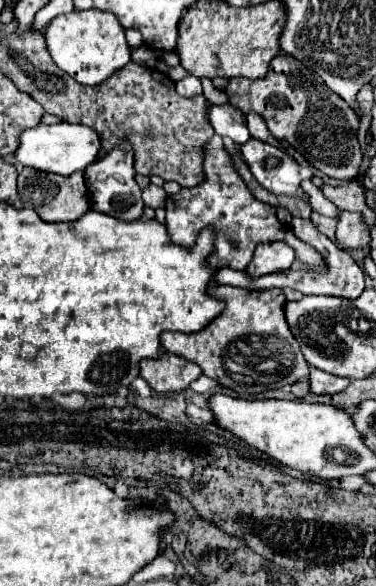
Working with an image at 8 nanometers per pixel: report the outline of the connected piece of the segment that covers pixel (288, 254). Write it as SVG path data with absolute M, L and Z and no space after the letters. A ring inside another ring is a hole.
M285 242L257 244L253 260L247 266L247 272L257 278L263 274L289 270L293 262L295 262L295 250L289 248Z

